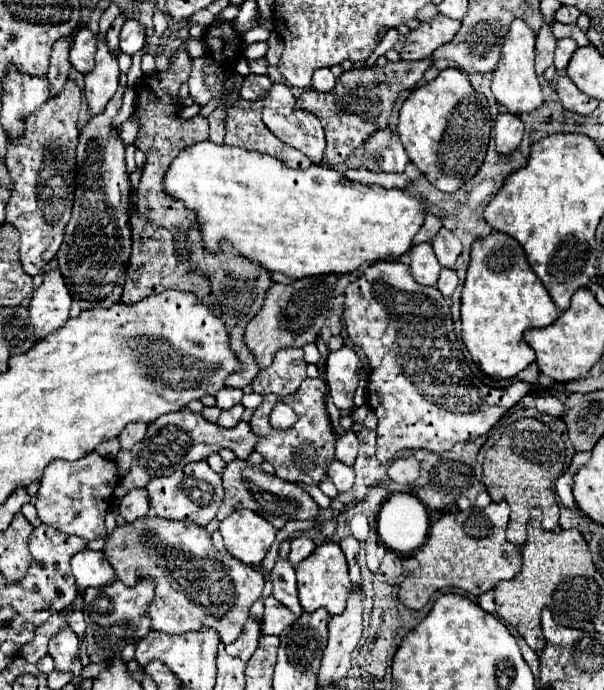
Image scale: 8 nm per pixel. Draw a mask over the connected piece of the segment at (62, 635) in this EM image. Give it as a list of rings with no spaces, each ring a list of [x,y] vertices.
[[[63,626],[63,628],[49,640],[49,654],[51,654],[53,660],[55,660],[55,668],[61,670],[61,672],[71,670],[77,648],[79,648],[79,638],[77,638],[77,634],[75,634],[69,626]]]

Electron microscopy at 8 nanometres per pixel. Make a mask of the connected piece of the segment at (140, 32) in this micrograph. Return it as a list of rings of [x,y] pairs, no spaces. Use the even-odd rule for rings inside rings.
[[[127,18],[123,28],[121,28],[121,34],[119,34],[119,48],[121,52],[133,56],[135,52],[139,52],[143,46],[145,46],[145,28],[139,20],[133,20],[133,18]]]

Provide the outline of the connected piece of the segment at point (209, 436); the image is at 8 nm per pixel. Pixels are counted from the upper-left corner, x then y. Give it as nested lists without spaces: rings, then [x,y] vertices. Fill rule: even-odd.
[[[187,408],[165,414],[165,416],[157,418],[153,424],[149,424],[145,438],[133,446],[131,470],[119,482],[119,488],[115,490],[115,498],[123,498],[133,488],[145,488],[149,484],[149,480],[153,480],[157,476],[169,476],[171,472],[183,468],[189,462],[205,460],[209,454],[219,452],[221,448],[229,448],[229,450],[233,450],[233,454],[239,460],[247,460],[255,452],[255,446],[257,446],[257,434],[253,434],[253,430],[247,422],[239,422],[235,428],[227,430],[227,428],[207,422],[201,414],[195,414]]]

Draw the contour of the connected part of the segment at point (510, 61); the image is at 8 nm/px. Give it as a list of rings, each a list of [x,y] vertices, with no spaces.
[[[515,18],[501,46],[501,58],[493,70],[491,82],[493,96],[511,114],[531,112],[543,104],[543,92],[537,82],[537,74],[533,70],[533,60],[535,60],[535,32],[529,30],[529,26],[521,18]]]

